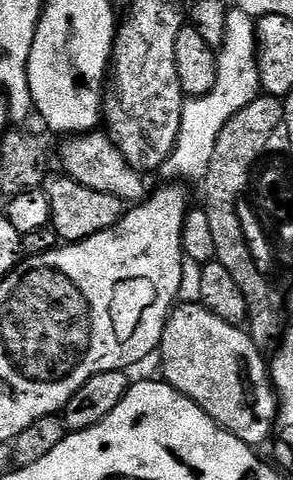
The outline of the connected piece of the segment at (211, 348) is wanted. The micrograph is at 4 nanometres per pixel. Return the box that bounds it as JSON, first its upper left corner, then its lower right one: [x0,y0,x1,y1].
[159,302,275,449]

